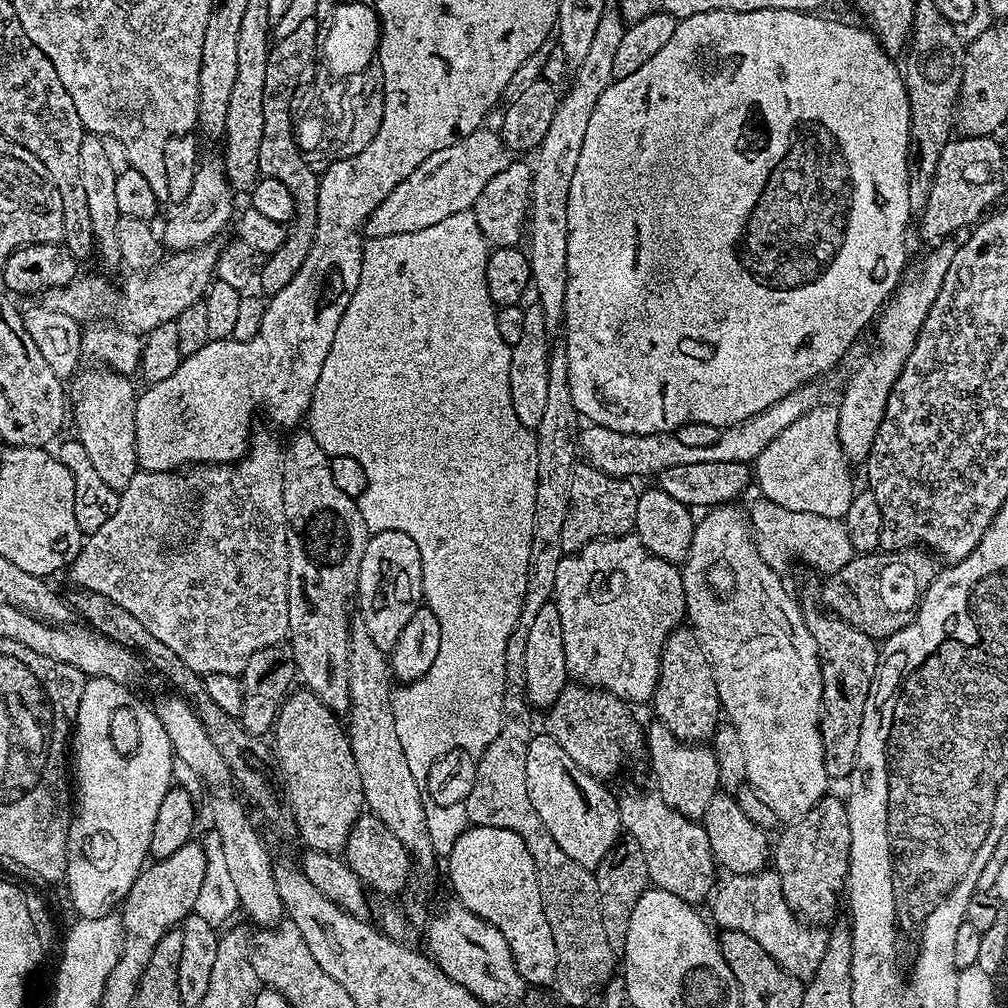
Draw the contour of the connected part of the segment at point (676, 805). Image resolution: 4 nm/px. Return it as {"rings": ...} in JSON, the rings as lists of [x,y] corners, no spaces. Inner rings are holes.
{"rings":[[[653,722],[646,728],[646,756],[652,759],[652,772],[656,775],[657,784],[655,787],[658,789],[660,797],[666,802],[666,806],[678,810],[678,814],[689,816],[691,820],[703,821],[706,808],[710,806],[712,799],[718,795],[720,788],[718,762],[716,761],[716,753],[712,751],[711,747],[704,744],[687,744],[686,741],[679,740],[674,734],[670,734],[670,730],[664,724]]]}

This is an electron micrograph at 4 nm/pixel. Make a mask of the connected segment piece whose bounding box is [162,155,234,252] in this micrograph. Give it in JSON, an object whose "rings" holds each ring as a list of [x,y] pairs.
{"rings":[[[205,155],[196,168],[194,174],[194,186],[190,186],[190,194],[179,201],[176,213],[168,220],[168,225],[162,231],[162,240],[169,249],[177,252],[201,247],[203,244],[211,244],[224,226],[233,219],[232,196],[234,190],[228,184],[224,173],[224,162],[219,155]]]}

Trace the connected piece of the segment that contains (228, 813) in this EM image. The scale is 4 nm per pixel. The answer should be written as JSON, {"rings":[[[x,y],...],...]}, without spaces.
{"rings":[[[216,800],[212,804],[212,824],[216,827],[215,839],[225,859],[227,873],[234,882],[242,912],[256,926],[275,926],[281,923],[284,907],[274,886],[273,859],[267,845],[260,842],[259,836],[252,829],[252,820],[248,817],[247,810],[236,800]]]}

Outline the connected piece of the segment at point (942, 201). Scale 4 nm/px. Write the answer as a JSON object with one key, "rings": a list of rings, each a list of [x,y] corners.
{"rings":[[[961,135],[949,140],[938,158],[938,170],[934,170],[930,198],[918,214],[921,238],[931,242],[952,238],[959,228],[975,225],[1003,192],[1004,152],[996,138]]]}

